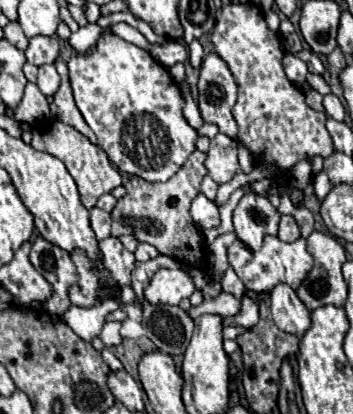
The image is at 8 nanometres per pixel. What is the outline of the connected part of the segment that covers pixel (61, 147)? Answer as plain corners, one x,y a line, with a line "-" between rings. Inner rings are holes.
52,120
48,124
42,124
42,126
36,126
32,130
32,148
36,150
46,150
48,154
60,158
68,172
72,174
76,186
78,186
78,192
80,192
80,200
86,208
94,208
96,206
96,200
114,190
116,186
122,184
122,178
120,178
120,172
110,164
106,152
100,148
100,146
94,146
86,136
82,136
76,128
64,124
64,122
58,122
58,120

